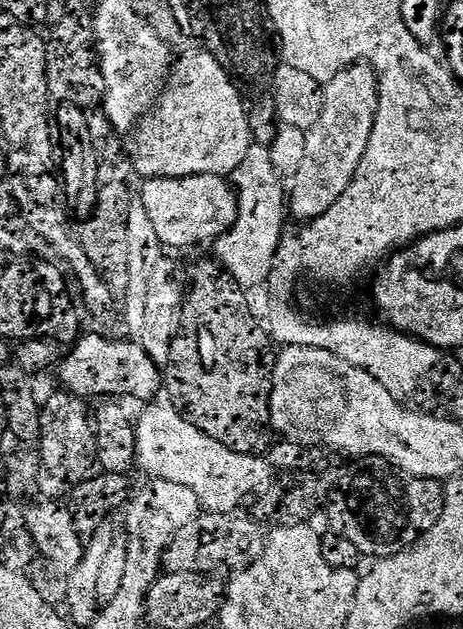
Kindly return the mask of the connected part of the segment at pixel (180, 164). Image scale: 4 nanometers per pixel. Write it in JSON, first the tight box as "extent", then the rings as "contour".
{"extent":[132,51,252,177],"contour":[[[201,51],[186,53],[173,62],[156,104],[137,122],[133,130],[136,135],[136,159],[132,164],[133,172],[138,177],[187,177],[197,173],[229,175],[244,159],[252,144],[248,105],[235,78],[228,69],[226,74],[225,67],[218,59],[213,53]]]}

